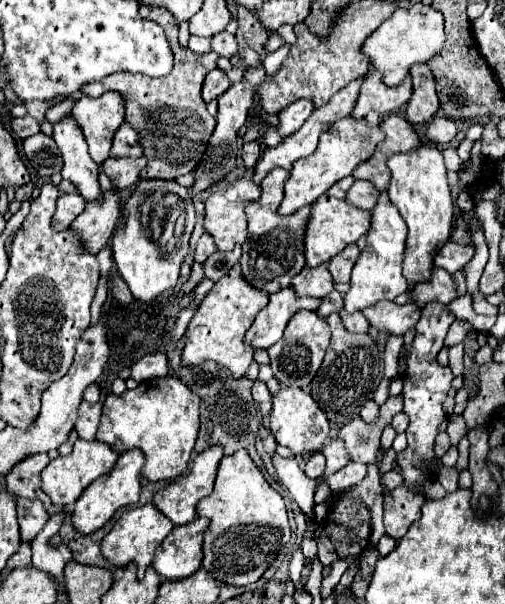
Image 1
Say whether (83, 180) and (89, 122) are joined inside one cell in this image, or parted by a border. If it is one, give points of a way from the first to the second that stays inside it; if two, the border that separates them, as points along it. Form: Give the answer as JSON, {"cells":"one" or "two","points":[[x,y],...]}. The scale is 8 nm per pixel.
{"cells":"two","points":[[68,115],[76,122],[77,127],[80,127],[82,134],[84,134],[85,143],[88,145],[88,152],[92,160],[96,164],[101,165]]}

